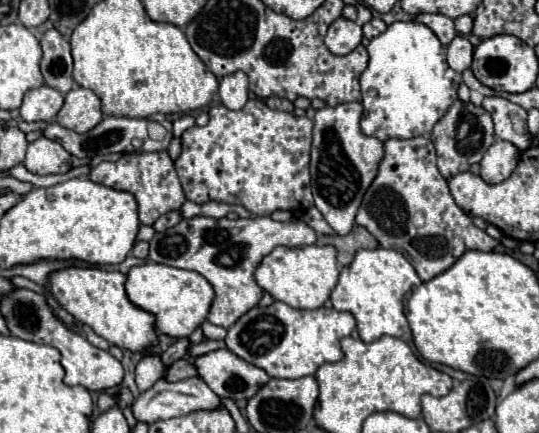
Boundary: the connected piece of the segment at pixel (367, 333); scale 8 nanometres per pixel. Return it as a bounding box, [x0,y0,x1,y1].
[330,246,420,342]

